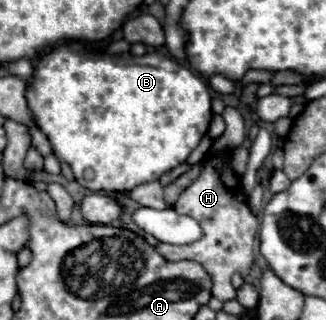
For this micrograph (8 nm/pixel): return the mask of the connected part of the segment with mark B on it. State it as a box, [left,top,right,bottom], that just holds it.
[27,42,213,192]

